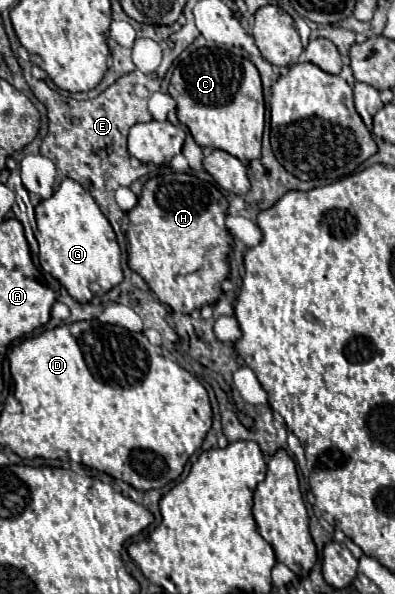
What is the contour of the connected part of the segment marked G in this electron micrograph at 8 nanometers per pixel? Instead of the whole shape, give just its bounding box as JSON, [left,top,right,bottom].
[36,179,124,303]

